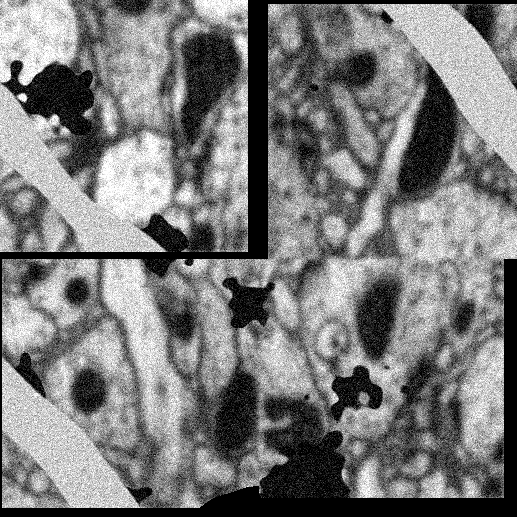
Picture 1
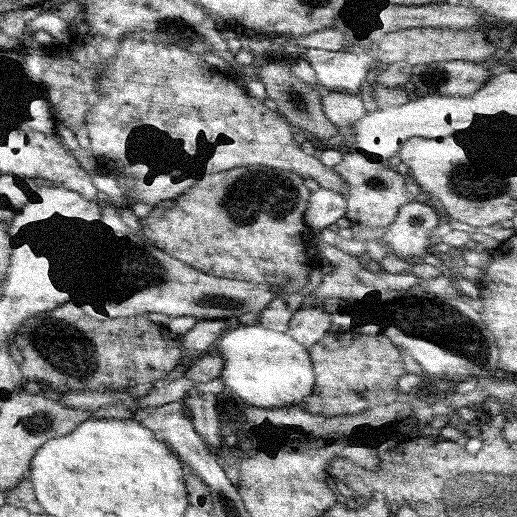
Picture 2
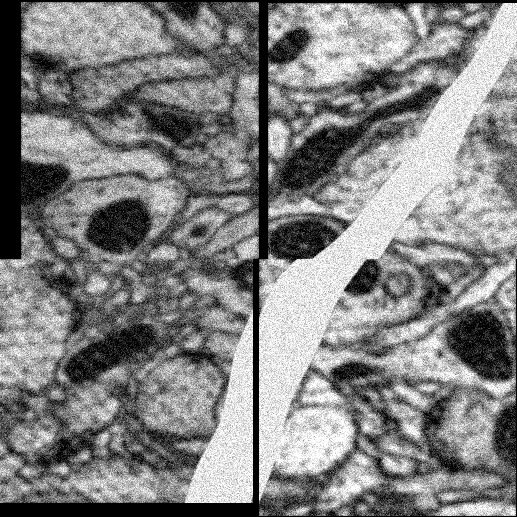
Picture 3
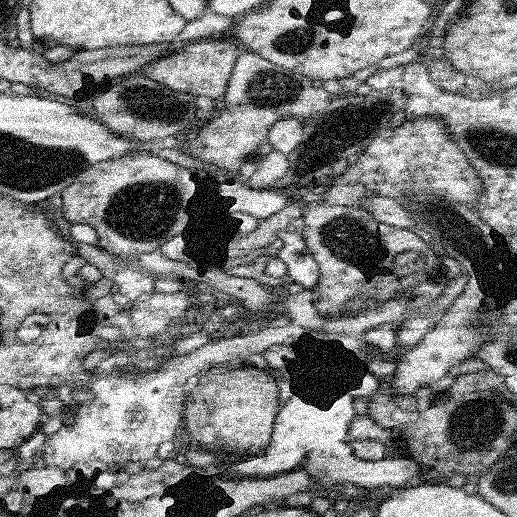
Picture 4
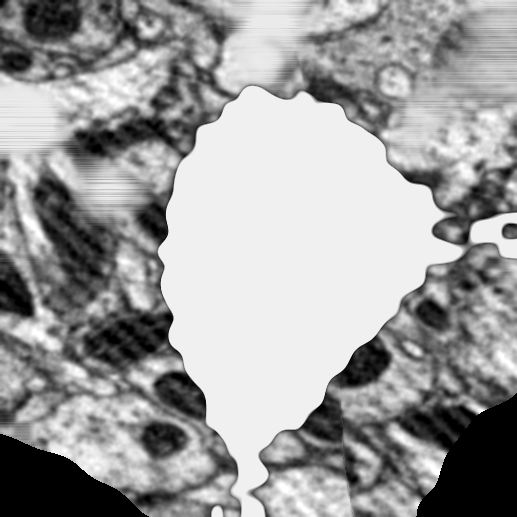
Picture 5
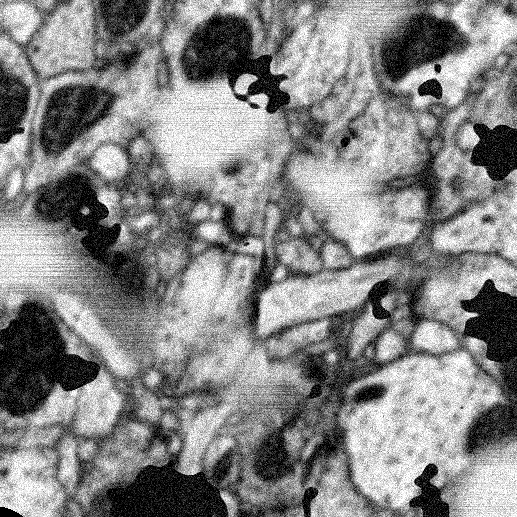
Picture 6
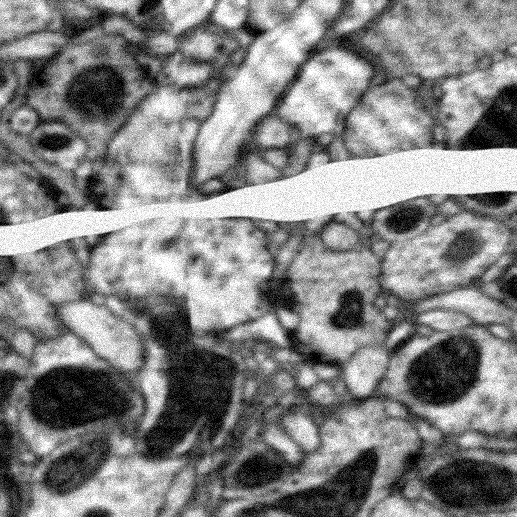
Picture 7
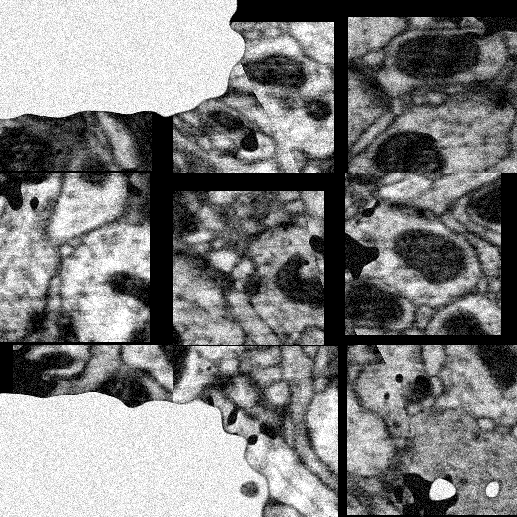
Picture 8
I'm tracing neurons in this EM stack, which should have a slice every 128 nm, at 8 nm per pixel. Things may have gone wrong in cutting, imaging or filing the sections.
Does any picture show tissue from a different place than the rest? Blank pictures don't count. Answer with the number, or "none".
none

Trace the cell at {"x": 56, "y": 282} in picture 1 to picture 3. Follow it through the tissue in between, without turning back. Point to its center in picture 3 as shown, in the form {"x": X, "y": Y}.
{"x": 199, "y": 229}

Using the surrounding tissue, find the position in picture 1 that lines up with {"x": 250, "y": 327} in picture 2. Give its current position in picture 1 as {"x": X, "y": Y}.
{"x": 171, "y": 175}

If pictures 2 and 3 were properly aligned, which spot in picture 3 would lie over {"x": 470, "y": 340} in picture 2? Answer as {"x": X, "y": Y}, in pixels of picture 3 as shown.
{"x": 85, "y": 366}

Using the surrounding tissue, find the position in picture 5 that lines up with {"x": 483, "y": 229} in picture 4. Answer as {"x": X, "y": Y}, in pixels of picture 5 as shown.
{"x": 23, "y": 202}

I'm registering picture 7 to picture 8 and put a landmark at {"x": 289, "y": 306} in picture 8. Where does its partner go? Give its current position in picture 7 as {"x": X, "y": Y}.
{"x": 320, "y": 277}

